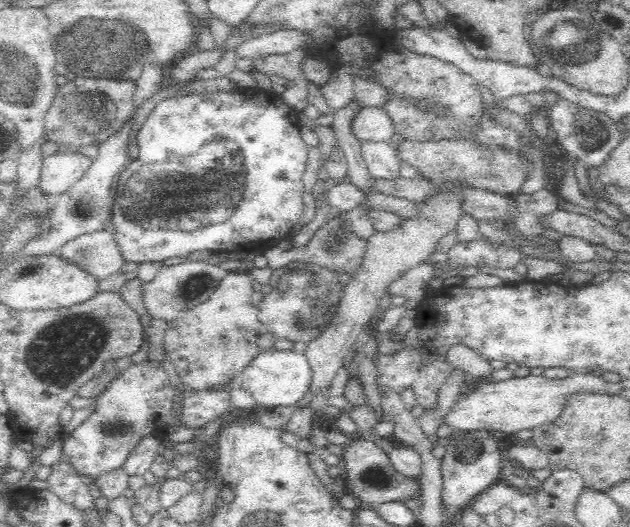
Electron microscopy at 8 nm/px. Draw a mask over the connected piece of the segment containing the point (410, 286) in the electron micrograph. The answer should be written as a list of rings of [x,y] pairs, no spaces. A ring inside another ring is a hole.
[[[427,263],[422,266],[416,266],[412,270],[408,270],[408,273],[399,278],[400,280],[392,282],[392,285],[388,286],[387,294],[391,298],[395,296],[404,297],[406,299],[404,306],[407,309],[414,309],[422,296],[422,289],[425,287],[426,282],[441,273],[436,272]]]

